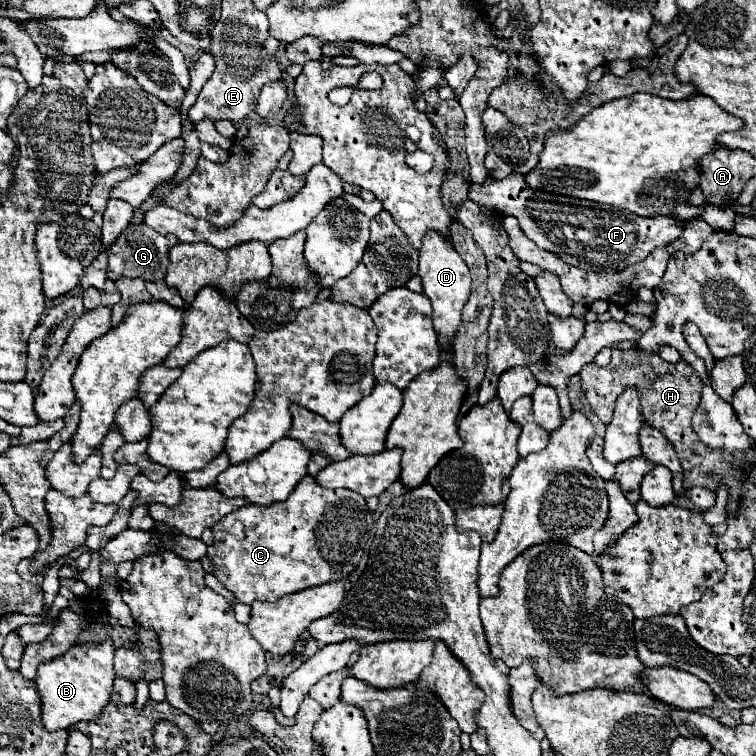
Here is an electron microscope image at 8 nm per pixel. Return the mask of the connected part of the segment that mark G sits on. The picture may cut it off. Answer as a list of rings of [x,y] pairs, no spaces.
[[[128,225],[118,241],[108,247],[108,279],[140,277],[144,281],[162,281],[168,269],[168,251],[178,243],[174,235],[160,235],[154,229],[142,225]]]

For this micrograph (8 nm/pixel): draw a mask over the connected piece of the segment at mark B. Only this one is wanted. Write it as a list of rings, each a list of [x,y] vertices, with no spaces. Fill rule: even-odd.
[[[112,641],[84,643],[70,647],[70,651],[66,651],[64,655],[38,667],[34,683],[40,695],[42,725],[48,731],[68,729],[78,721],[96,721],[100,717],[100,711],[110,703],[114,683],[112,657],[114,657]]]

